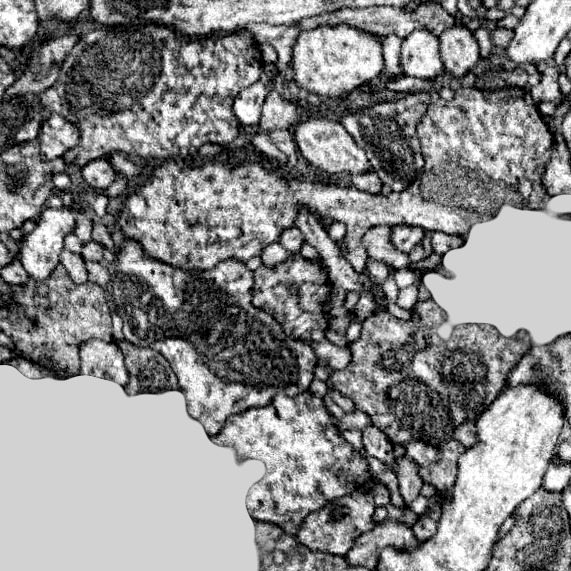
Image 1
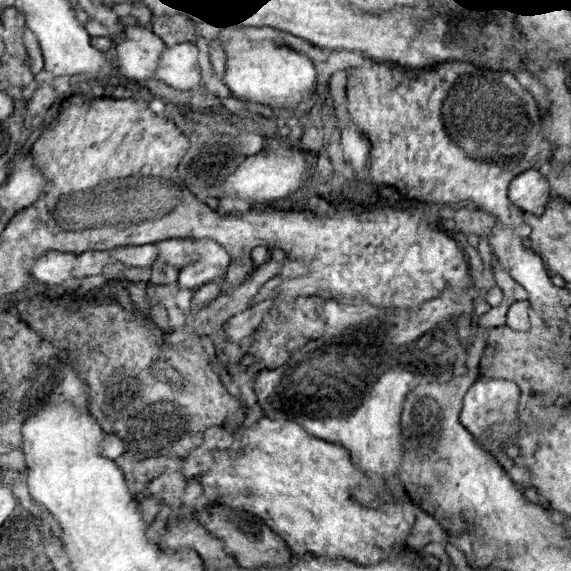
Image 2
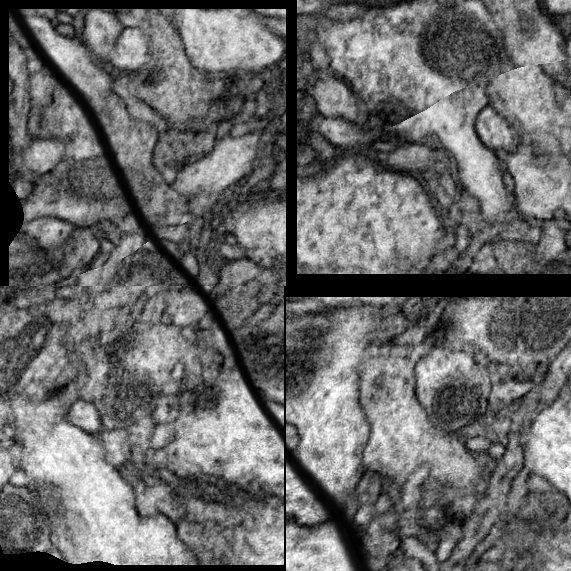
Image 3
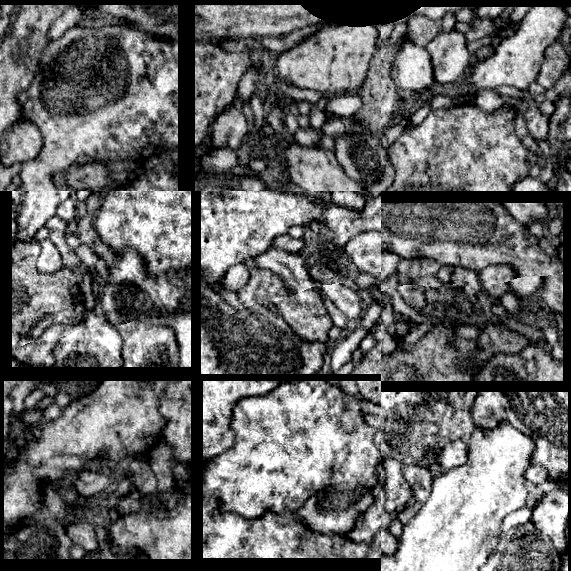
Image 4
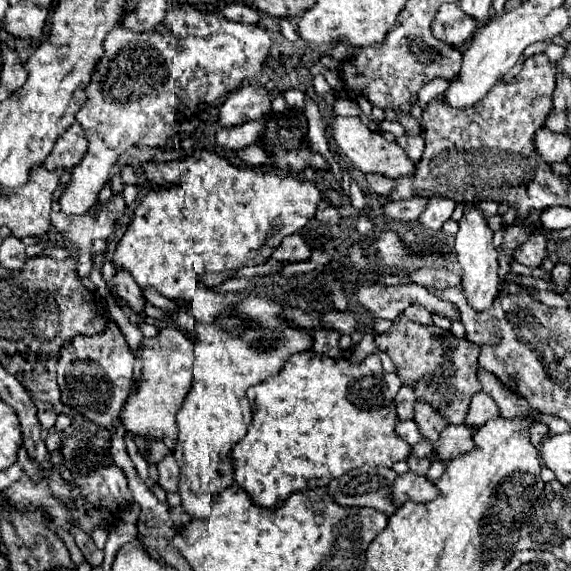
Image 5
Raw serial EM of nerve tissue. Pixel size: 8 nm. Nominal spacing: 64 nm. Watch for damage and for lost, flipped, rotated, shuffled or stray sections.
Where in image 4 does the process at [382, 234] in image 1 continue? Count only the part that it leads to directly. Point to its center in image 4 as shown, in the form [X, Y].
[369, 250]

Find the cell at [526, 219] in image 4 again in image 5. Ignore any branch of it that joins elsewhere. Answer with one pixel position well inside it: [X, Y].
[553, 148]

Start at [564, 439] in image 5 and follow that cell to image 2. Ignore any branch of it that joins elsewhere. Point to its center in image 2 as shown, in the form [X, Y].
[0, 501]

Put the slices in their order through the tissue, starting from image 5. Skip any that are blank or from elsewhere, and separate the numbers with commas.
5, 3, 4, 2, 1

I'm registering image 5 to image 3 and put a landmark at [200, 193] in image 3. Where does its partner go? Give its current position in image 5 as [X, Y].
[379, 169]

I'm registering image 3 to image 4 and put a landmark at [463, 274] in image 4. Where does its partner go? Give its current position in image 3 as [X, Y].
[95, 230]

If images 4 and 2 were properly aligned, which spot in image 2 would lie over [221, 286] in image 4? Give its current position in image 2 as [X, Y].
[340, 320]

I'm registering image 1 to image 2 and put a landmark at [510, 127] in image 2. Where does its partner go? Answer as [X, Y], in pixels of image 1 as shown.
[88, 78]

